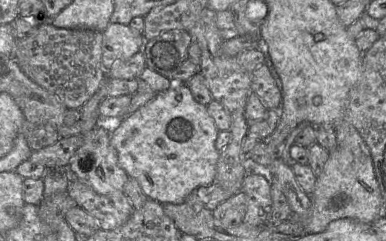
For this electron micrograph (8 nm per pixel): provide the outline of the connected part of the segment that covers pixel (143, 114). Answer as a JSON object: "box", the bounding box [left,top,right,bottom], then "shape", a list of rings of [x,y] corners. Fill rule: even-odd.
{"box":[110,83,220,204],"shape":[[[175,83],[165,91],[161,91],[145,105],[125,116],[119,127],[110,134],[110,143],[117,152],[119,166],[126,172],[129,178],[135,179],[142,191],[148,197],[160,204],[171,203],[180,204],[185,201],[185,198],[196,188],[210,185],[216,175],[216,166],[220,152],[216,149],[215,142],[219,131],[215,125],[213,118],[207,111],[207,106],[195,101],[192,93],[185,83]]]}

